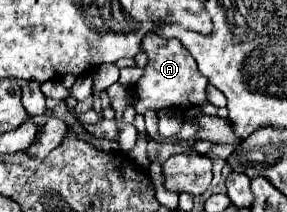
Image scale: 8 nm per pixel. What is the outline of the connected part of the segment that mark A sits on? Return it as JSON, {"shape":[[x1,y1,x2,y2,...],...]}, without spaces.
{"shape":[[149,32,143,38,143,52,147,54,147,64,143,76,135,82,135,112,145,114,147,110,175,110,183,112,187,106,201,106,207,102,209,80,199,72,193,56,177,38,161,38,155,32]]}

